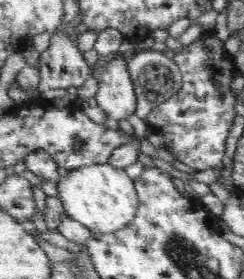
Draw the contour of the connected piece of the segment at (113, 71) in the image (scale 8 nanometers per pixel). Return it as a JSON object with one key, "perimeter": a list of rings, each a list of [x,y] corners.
{"perimeter":[[[125,37],[115,61],[99,64],[99,89],[95,95],[100,108],[112,120],[126,120],[134,115],[138,106],[138,95],[126,68],[126,59],[134,50],[134,44]]]}

